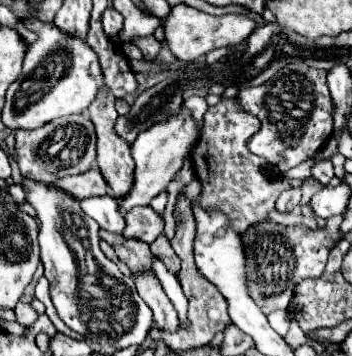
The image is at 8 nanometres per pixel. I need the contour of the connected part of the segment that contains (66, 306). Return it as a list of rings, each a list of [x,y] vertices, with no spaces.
[[[23,179],[23,189],[27,195],[27,201],[37,209],[37,221],[41,223],[41,227],[39,227],[39,249],[41,249],[41,261],[45,265],[45,277],[51,283],[53,305],[55,305],[59,317],[67,323],[67,327],[71,327],[75,333],[89,335],[87,325],[83,321],[83,315],[81,315],[81,303],[79,303],[79,293],[77,293],[77,287],[79,287],[77,257],[71,249],[71,243],[83,243],[83,241],[89,243],[89,251],[93,253],[97,267],[105,275],[115,277],[119,283],[125,283],[125,287],[129,289],[131,299],[133,299],[131,321],[137,321],[137,325],[139,325],[139,321],[153,321],[149,305],[145,305],[145,301],[139,297],[139,293],[133,285],[133,277],[121,275],[117,265],[113,261],[105,259],[105,255],[99,251],[99,235],[97,235],[99,225],[91,217],[85,217],[85,213],[81,213],[79,201],[73,201],[73,197],[65,197],[65,193],[57,193],[57,189],[49,189],[49,185],[41,185],[41,183],[29,181],[29,179]]]

